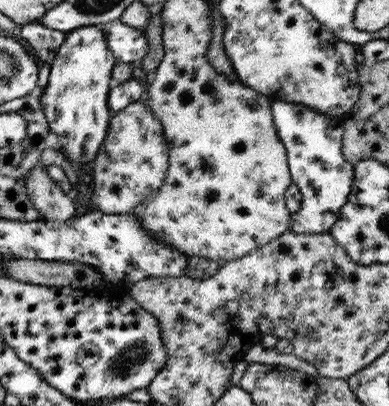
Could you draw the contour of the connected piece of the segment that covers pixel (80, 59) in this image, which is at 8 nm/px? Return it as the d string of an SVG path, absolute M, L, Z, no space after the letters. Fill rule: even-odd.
M86 26L67 32L63 44L51 63L48 83L42 95L38 96L42 111L46 115L48 131L59 137L59 154L64 155L77 171L85 165L92 168L106 141L113 116L111 108L108 107L108 99L111 93L110 79L114 73L114 63L116 63L116 55L109 47L107 35L101 26Z

